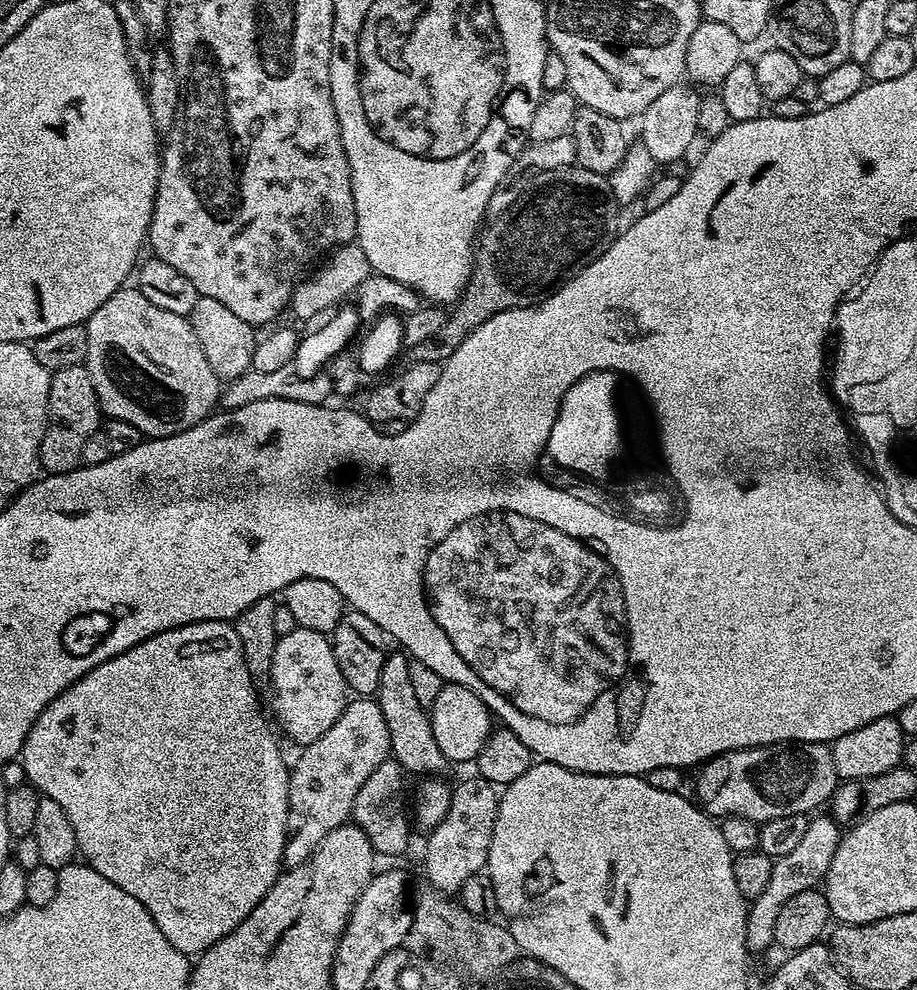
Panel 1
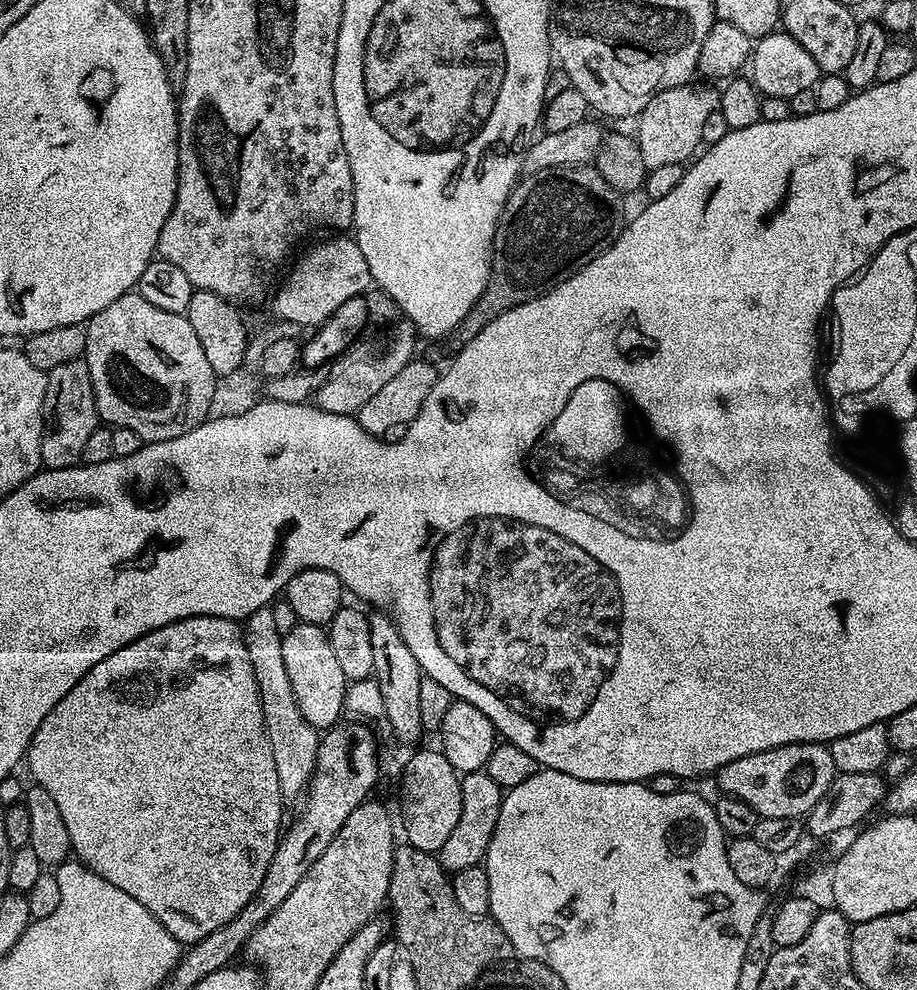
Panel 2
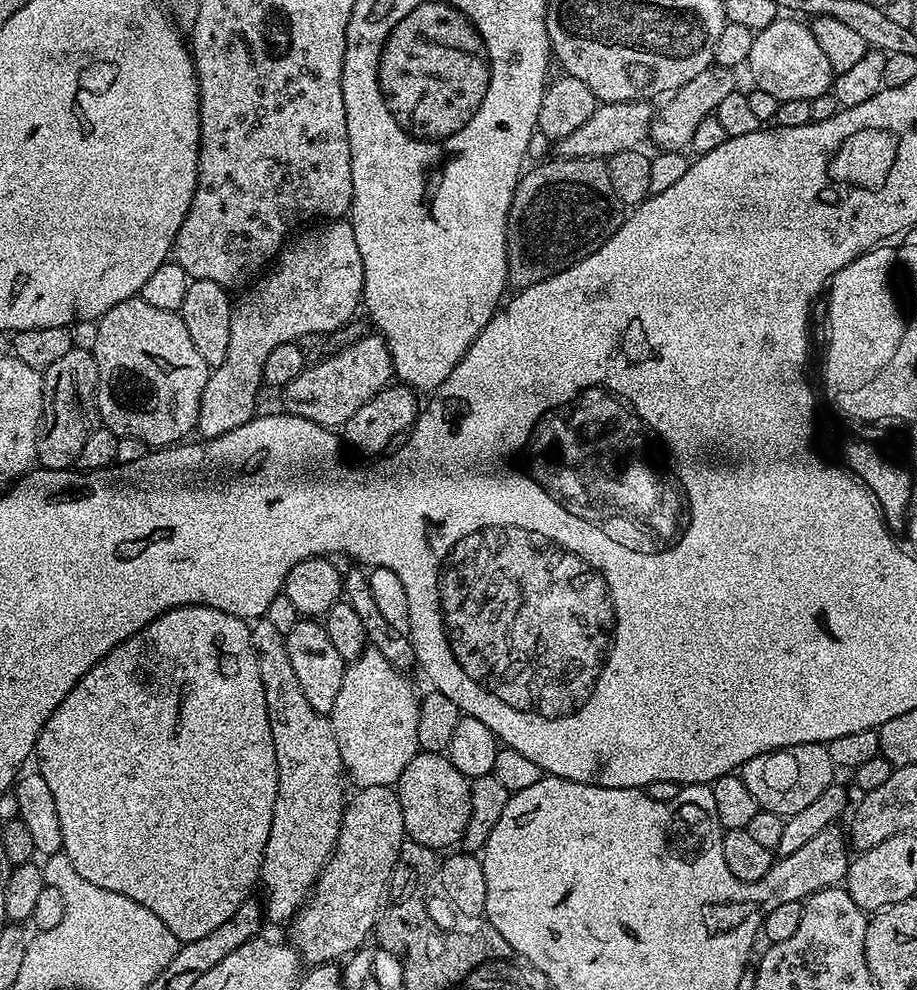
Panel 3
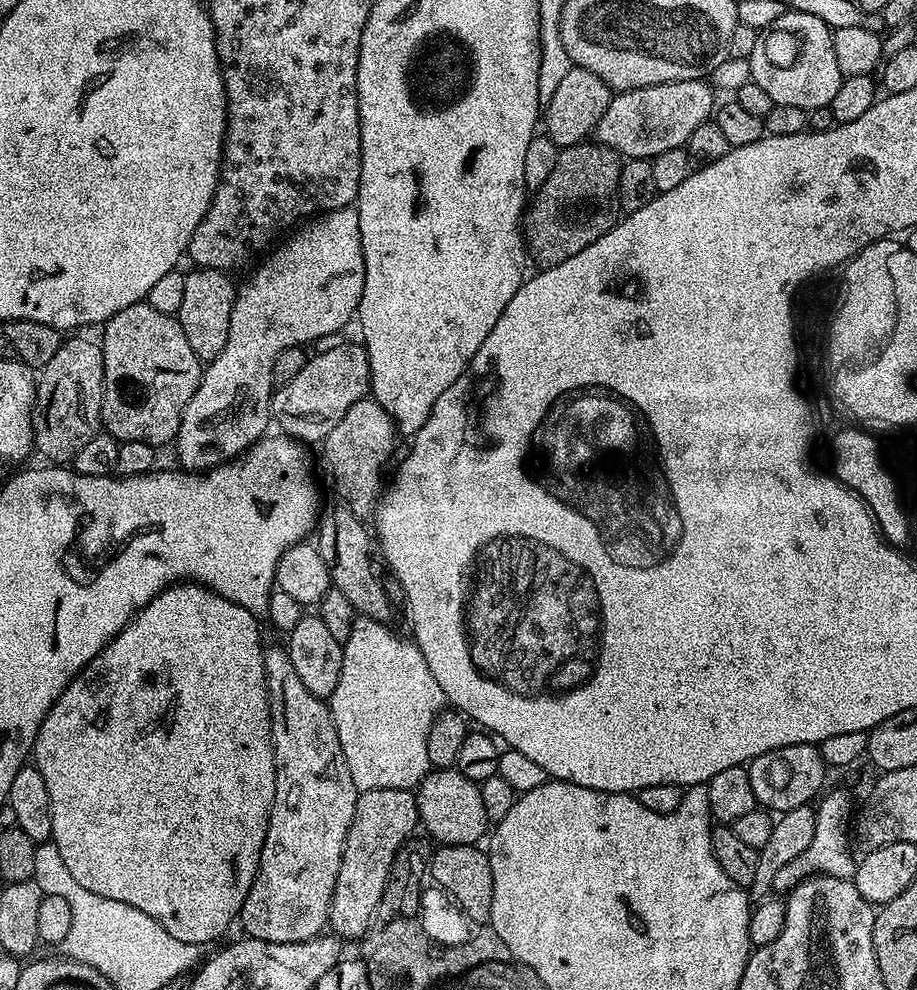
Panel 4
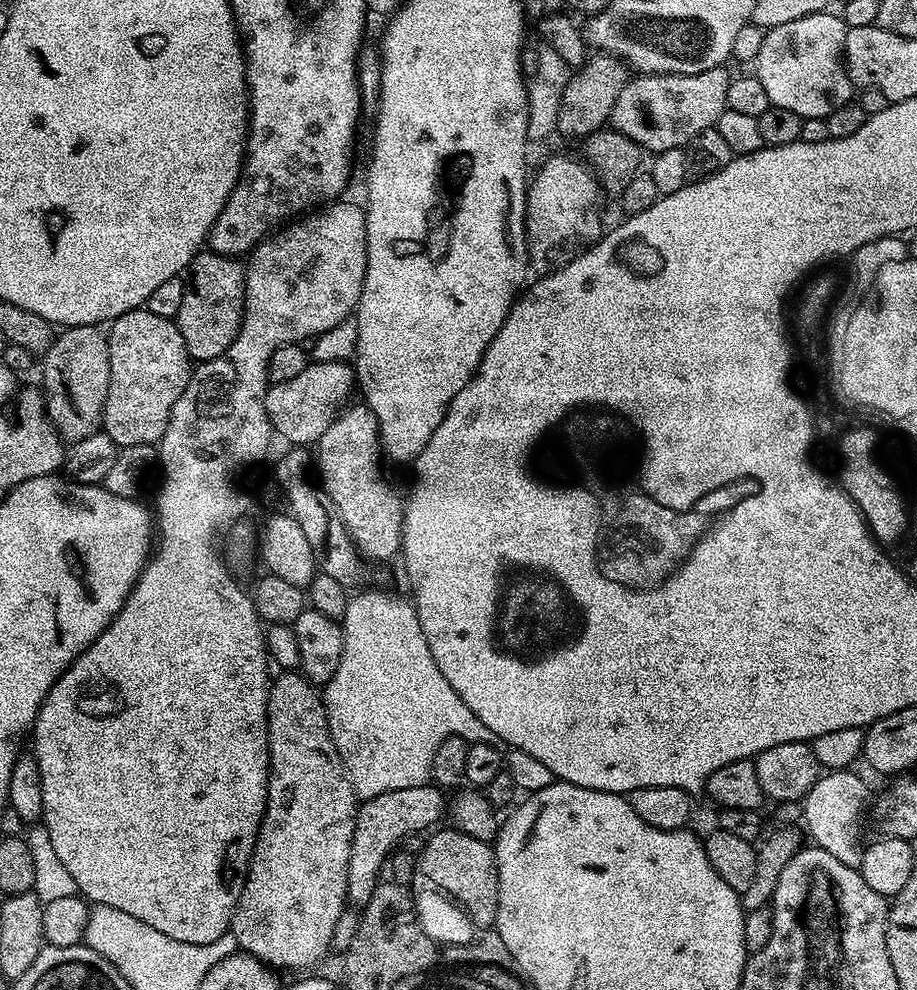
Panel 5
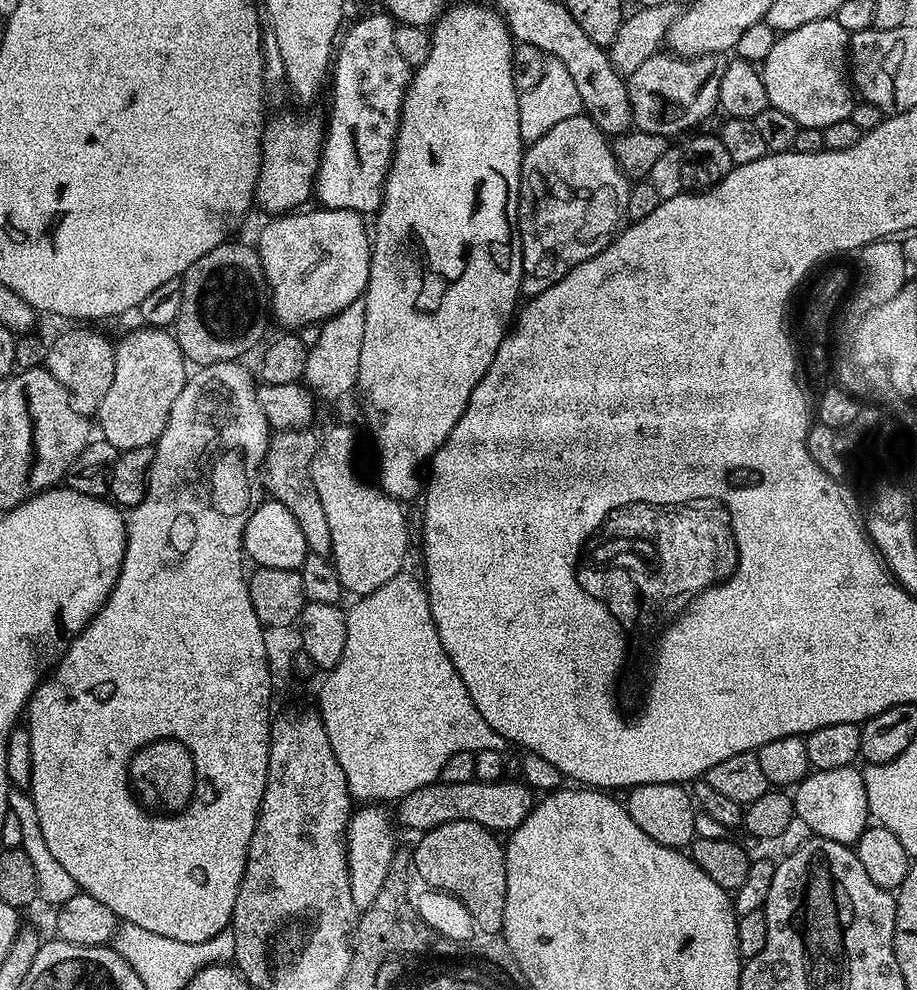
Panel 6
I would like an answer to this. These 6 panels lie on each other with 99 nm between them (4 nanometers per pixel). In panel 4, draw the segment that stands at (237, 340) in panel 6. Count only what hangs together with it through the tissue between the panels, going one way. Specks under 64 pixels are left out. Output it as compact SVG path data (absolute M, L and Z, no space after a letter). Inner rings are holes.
M193 267L185 275L184 288L182 297L182 310L178 314L180 325L182 326L182 334L186 334L186 342L190 342L190 350L194 350L194 354L202 362L212 360L218 354L222 354L222 350L226 346L226 338L230 334L230 310L234 310L234 302L236 301L237 285L232 285L232 276L226 272L219 272L213 268L197 268Z

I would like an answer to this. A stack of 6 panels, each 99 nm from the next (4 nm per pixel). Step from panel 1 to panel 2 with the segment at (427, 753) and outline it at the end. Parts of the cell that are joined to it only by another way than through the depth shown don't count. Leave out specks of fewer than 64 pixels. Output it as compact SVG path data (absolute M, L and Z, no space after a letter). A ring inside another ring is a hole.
M376 610L368 616L370 622L370 642L374 649L374 670L378 690L382 690L383 719L388 720L392 732L404 744L412 744L419 736L425 735L422 726L421 704L418 693L425 675L418 666L418 658L414 658L410 646L406 646L406 638L398 630L396 621L384 610Z

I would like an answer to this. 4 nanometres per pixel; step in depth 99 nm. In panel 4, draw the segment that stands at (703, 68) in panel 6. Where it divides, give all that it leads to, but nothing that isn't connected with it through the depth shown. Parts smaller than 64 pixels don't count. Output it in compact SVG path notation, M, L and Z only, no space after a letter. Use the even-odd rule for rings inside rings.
M679 80L616 92L594 133L597 144L605 144L622 158L647 160L666 150L683 148L690 134L713 115L714 88L704 80Z

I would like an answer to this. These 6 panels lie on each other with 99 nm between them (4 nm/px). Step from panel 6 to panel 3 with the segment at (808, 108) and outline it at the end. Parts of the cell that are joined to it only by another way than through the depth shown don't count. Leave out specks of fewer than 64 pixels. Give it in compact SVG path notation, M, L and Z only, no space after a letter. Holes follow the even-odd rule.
M778 18L770 26L766 26L761 32L755 33L748 55L747 71L752 71L755 87L766 90L766 94L774 94L774 98L782 100L813 100L819 96L829 95L833 87L834 73L830 60L823 53L822 46L813 34L811 27L803 19L784 20Z

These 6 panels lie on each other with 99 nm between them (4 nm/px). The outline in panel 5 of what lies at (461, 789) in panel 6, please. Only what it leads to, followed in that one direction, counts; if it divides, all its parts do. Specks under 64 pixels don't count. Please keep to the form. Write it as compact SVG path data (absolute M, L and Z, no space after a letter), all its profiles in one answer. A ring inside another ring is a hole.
M429 782L422 786L406 786L406 790L389 790L387 794L378 794L378 798L370 798L357 807L356 829L348 867L348 900L351 903L365 906L370 902L382 862L392 855L399 845L396 843L407 832L427 833L436 826L431 824L438 823L440 815L444 816L446 812L443 795L445 793L437 785Z

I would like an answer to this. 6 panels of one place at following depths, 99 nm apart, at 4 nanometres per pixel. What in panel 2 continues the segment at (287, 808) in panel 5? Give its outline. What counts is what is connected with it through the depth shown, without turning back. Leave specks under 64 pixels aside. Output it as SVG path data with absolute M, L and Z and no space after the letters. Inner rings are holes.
M271 607L254 610L254 614L243 621L242 631L246 654L250 654L250 666L254 666L254 678L258 682L270 750L274 750L274 770L278 770L280 795L284 798L299 797L312 781L321 733L313 724L306 722L306 718L302 718L302 710L298 710L294 686L290 686L290 674L286 674L286 666L282 662L284 636L278 634Z

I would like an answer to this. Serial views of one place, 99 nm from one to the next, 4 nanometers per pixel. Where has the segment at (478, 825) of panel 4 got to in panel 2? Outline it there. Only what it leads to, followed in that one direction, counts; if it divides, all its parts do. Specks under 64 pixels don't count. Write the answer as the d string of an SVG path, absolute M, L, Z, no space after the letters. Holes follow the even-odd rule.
M438 748L420 750L406 762L400 782L402 830L420 854L439 853L462 814L461 777Z

